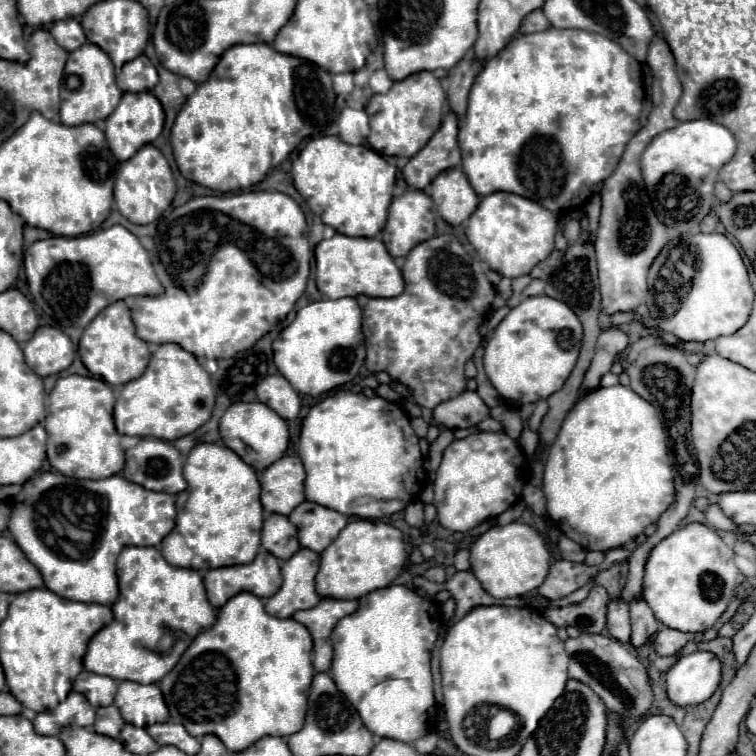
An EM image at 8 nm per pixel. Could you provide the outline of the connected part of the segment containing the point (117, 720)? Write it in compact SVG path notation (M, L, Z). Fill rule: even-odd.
M106 706L106 708L98 708L96 710L94 730L98 734L110 736L110 738L118 738L122 728L124 728L124 722L122 722L122 716L118 714L116 706Z

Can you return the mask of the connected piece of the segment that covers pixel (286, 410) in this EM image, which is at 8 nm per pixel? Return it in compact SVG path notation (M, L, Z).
M280 374L266 376L256 386L256 396L258 402L270 406L284 420L294 420L300 412L298 394L292 390L290 382L286 382L286 378L282 378Z

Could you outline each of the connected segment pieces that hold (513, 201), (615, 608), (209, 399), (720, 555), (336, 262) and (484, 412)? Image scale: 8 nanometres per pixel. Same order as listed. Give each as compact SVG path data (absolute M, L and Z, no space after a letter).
M494 192L480 200L476 212L468 218L466 236L476 248L480 260L484 260L494 272L506 278L518 278L530 274L530 270L546 260L554 250L554 236L558 218L550 210L542 208L528 198L510 192Z
M624 600L608 602L608 632L622 644L630 642L630 608Z
M162 344L146 368L146 372L124 384L114 406L116 430L126 436L152 436L160 440L176 440L198 430L210 420L216 402L208 372L196 362L194 354L178 344Z
M688 524L650 552L642 598L664 626L682 632L706 632L728 608L738 580L740 572L734 564L734 552L722 538L704 524Z
M334 234L330 240L322 240L316 246L314 258L316 286L324 296L332 300L358 294L366 294L368 298L392 298L402 294L404 290L402 274L394 260L390 258L382 240Z
M462 392L460 396L446 400L434 408L434 418L438 424L444 424L450 430L470 428L480 424L490 416L490 408L482 402L476 392Z

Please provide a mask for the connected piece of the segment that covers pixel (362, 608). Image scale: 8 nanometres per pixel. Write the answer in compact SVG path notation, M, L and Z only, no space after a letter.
M386 586L382 590L374 590L358 600L358 608L354 614L344 616L332 630L332 646L334 660L330 668L330 676L334 678L338 690L348 698L348 702L358 710L364 726L380 736L392 738L406 744L416 742L434 730L434 690L432 690L432 672L430 658L432 648L436 644L438 632L442 626L440 608L436 602L422 598L416 590L406 586Z

